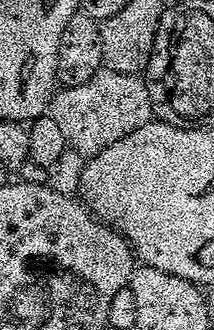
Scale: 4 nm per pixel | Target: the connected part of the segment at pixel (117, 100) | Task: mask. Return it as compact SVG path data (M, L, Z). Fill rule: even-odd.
M102 68L91 83L62 88L53 98L51 116L62 128L69 148L88 159L99 156L107 151L107 147L150 124L155 114L148 84L140 76L132 77Z

